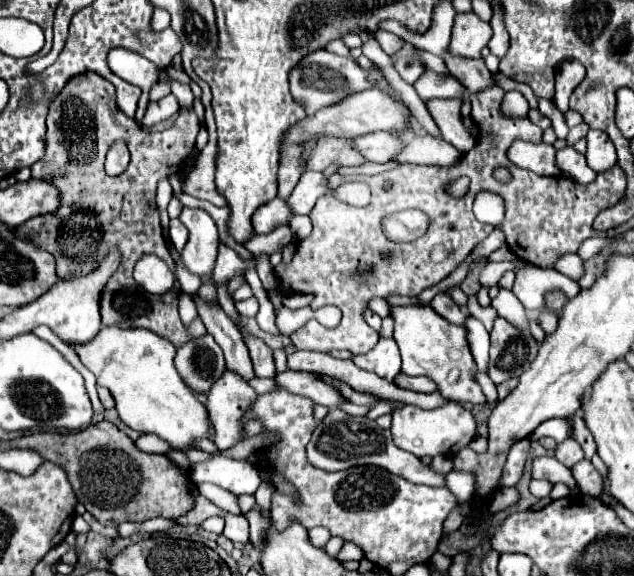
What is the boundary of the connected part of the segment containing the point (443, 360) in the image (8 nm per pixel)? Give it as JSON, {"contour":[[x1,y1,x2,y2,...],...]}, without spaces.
{"contour":[[393,306,391,316,395,318,395,342,401,350,401,374,407,376,427,376,437,384,441,396,455,402,483,404,485,396,475,380,477,366,467,342,465,326,449,324,445,318,437,316,431,306]]}

